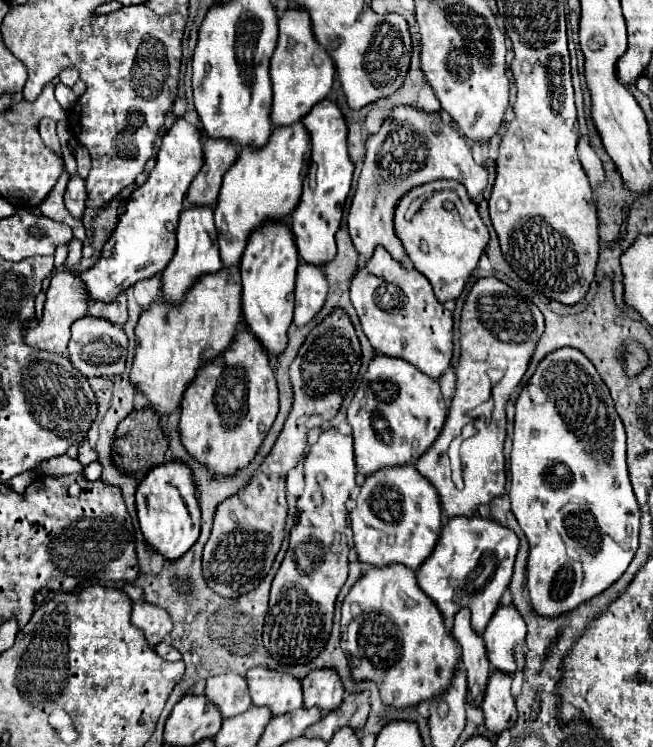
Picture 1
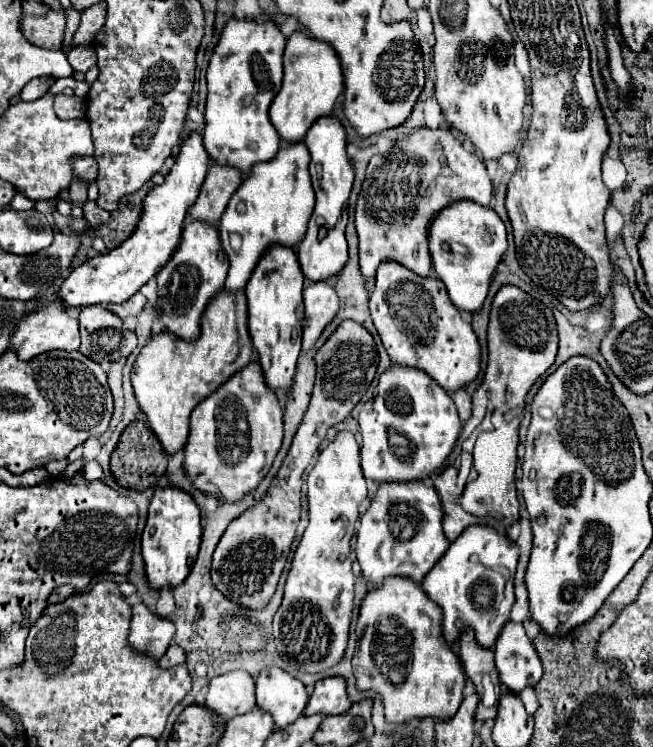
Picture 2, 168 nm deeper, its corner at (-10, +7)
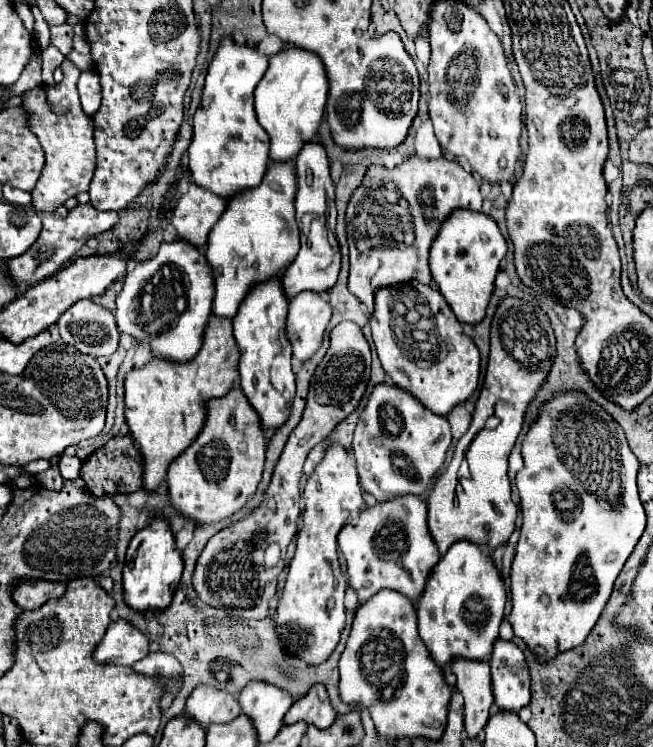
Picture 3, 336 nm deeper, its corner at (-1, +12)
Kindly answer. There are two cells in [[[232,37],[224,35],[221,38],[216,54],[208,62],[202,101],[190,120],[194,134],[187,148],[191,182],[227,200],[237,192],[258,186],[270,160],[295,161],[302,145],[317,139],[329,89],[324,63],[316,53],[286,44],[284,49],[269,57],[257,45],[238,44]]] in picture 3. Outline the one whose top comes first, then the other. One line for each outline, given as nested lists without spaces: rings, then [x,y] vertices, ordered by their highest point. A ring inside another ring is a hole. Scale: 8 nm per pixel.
[[[224,35],[218,44],[218,50],[206,67],[206,80],[202,92],[202,101],[190,120],[194,127],[187,152],[189,156],[191,182],[214,192],[224,199],[230,199],[237,192],[258,186],[269,166],[269,136],[258,123],[255,113],[254,92],[263,80],[269,66],[269,56],[261,52],[257,45],[238,44],[233,36]]]
[[[286,44],[280,52],[269,57],[264,78],[255,88],[255,113],[260,126],[269,136],[269,159],[276,162],[295,161],[296,155],[308,141],[317,139],[318,126],[326,113],[329,82],[322,60],[314,52]]]

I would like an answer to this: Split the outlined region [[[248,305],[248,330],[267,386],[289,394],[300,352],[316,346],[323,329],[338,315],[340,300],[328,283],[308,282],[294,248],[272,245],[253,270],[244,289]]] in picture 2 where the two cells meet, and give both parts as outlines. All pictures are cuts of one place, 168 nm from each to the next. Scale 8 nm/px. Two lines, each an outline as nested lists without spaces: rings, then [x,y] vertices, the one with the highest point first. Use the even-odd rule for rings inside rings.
[[[272,245],[253,270],[244,293],[248,305],[248,330],[267,386],[289,394],[293,387],[298,358],[302,352],[305,276],[294,248]]]
[[[306,282],[303,289],[304,320],[302,325],[302,352],[316,346],[323,329],[338,315],[340,300],[334,287],[328,283]]]

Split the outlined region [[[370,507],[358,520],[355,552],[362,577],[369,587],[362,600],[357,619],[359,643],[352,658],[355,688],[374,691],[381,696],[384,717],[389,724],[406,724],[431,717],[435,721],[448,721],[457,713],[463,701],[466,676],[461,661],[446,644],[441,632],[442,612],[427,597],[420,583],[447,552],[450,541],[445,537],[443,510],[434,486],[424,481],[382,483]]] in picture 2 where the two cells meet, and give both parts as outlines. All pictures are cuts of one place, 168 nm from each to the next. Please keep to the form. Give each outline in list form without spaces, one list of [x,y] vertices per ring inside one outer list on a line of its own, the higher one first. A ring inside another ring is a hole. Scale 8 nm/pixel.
[[[410,481],[404,483],[382,483],[378,487],[370,507],[358,520],[355,552],[361,567],[362,577],[369,589],[379,588],[385,579],[391,576],[408,577],[410,581],[420,584],[427,573],[433,569],[437,561],[447,552],[450,541],[445,537],[442,521],[443,510],[434,486],[424,481]]]
[[[391,576],[387,577],[381,587],[373,589],[370,588],[367,596],[364,597],[359,611],[359,618],[357,619],[357,634],[359,636],[359,643],[357,650],[354,652],[352,658],[353,674],[355,676],[355,688],[359,691],[374,691],[381,696],[381,701],[384,705],[384,717],[389,724],[406,724],[409,722],[420,721],[425,717],[431,717],[435,721],[448,721],[457,713],[461,702],[463,701],[463,688],[465,687],[466,676],[461,666],[461,661],[455,653],[451,650],[450,644],[446,644],[441,632],[442,612],[436,606],[435,602],[427,597],[427,593],[423,591],[420,584],[410,581],[408,577]]]

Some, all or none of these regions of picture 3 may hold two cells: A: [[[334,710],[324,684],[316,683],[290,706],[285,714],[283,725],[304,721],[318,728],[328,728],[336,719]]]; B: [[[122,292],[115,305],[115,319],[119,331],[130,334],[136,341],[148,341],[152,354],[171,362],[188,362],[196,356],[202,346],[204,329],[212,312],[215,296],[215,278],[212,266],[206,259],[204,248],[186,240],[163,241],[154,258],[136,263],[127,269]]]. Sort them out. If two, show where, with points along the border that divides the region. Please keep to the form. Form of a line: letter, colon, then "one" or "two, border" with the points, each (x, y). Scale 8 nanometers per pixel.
A: one
B: one

